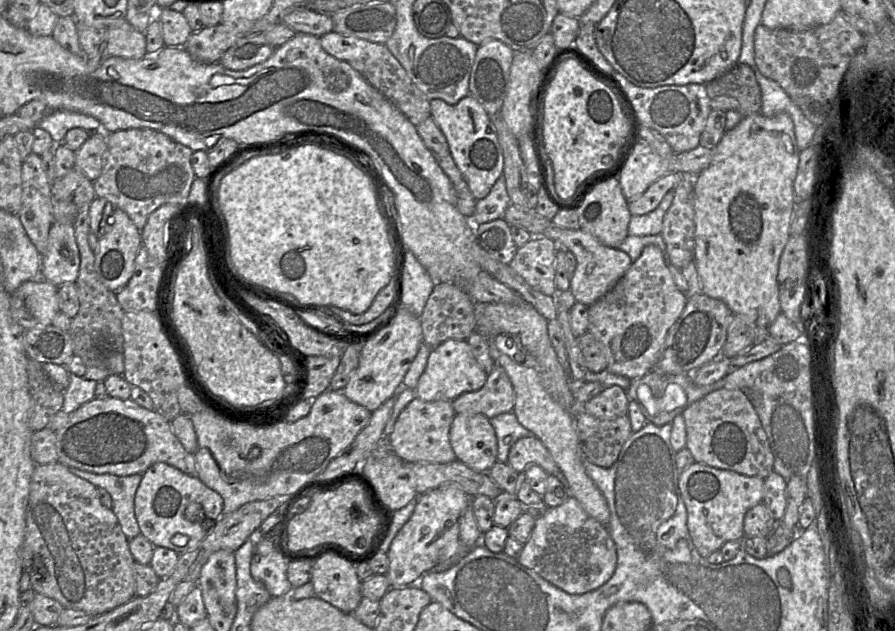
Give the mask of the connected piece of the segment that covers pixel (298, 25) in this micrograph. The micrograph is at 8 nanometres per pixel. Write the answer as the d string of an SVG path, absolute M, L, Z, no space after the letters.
M295 9L283 18L283 23L296 33L306 33L317 37L333 31L331 15L311 9Z

